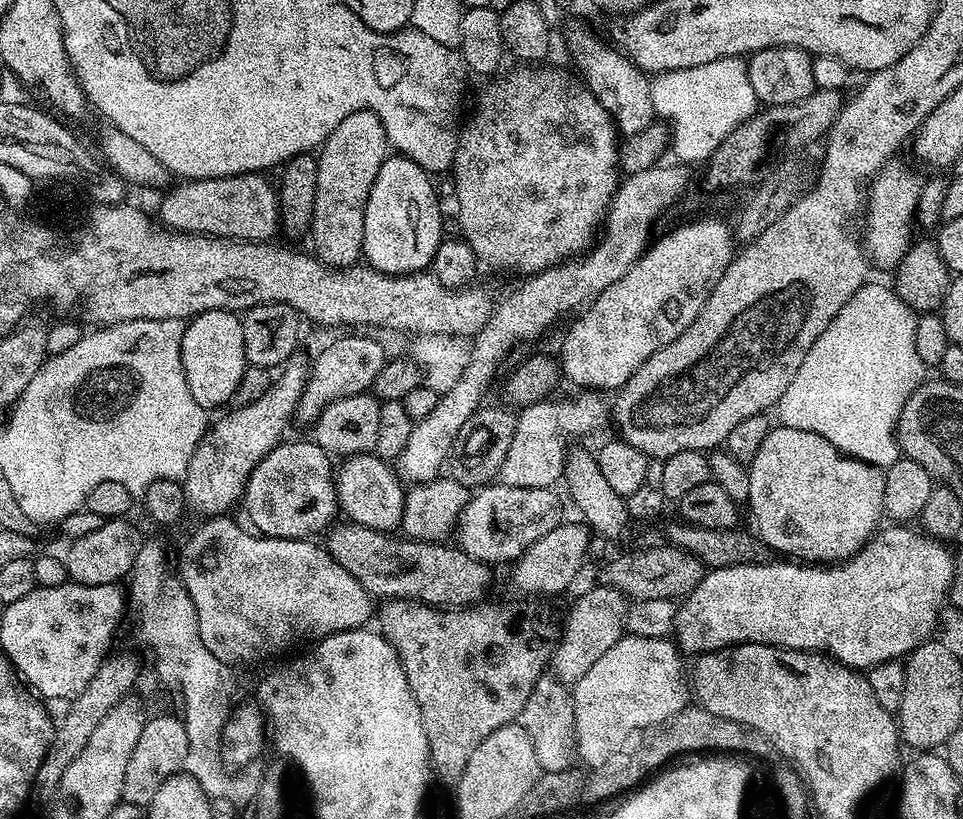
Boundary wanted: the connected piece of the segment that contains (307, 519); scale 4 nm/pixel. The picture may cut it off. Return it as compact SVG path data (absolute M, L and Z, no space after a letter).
M311 439L288 443L277 444L258 466L254 466L244 487L242 508L244 504L244 512L253 524L251 527L259 535L279 540L302 540L314 537L315 532L322 532L337 519L334 468L328 465L329 453Z

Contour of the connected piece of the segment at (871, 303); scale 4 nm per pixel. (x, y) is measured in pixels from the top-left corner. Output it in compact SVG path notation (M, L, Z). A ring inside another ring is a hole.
M875 282L864 284L838 312L834 322L818 334L814 346L810 346L810 354L802 358L794 382L786 386L786 394L780 399L779 423L785 428L810 430L826 438L844 455L853 460L864 460L881 470L901 459L900 445L896 442L896 423L908 399L916 395L926 380L924 363L918 358L918 350L914 350L916 317L917 313L902 302L895 287L888 285L887 288Z

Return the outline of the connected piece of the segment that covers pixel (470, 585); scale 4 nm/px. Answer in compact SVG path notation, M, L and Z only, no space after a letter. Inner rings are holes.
M336 522L327 529L328 544L326 551L332 560L352 574L357 582L368 591L373 598L389 598L394 600L411 600L429 606L466 606L484 592L488 584L489 565L480 560L470 558L459 547L447 548L444 542L429 542L427 540L409 540L396 534L376 532L365 524L351 522Z

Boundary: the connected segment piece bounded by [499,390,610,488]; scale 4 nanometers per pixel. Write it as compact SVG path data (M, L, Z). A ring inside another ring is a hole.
M588 390L581 400L560 400L549 398L531 404L516 417L514 442L506 450L506 458L500 467L499 479L510 486L519 488L552 488L561 483L564 461L568 459L568 440L584 436L600 428L610 420L610 404L603 400L601 393Z

